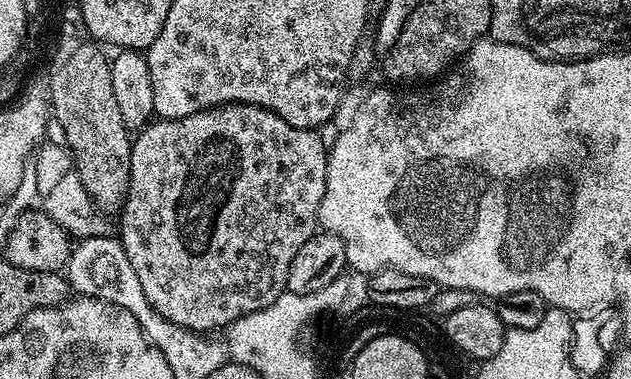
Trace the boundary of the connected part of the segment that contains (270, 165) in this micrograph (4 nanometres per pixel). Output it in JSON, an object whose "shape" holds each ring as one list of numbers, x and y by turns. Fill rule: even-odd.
{"shape":[[224,103,221,107,209,107,188,117,158,119,139,130,130,144,130,188,120,212,120,240,128,260,140,277,141,288,152,309,161,317,190,331,210,333,208,331,214,331,217,327,225,329,240,317,272,305,272,301,276,301,276,297,286,290,292,257,296,257,300,245,304,245,304,241,319,230,318,210,326,192,327,158,328,151,320,141,317,130,288,125,288,121,276,113,251,103]]}

